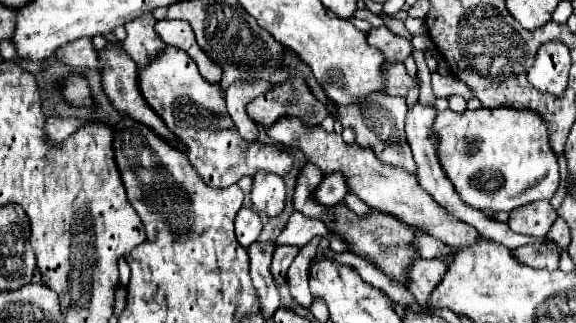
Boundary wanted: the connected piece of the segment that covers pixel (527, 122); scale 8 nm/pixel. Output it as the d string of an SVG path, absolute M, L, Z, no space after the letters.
M480 108L476 112L466 110L464 114L456 114L452 110L438 112L434 122L434 132L440 140L438 158L440 164L454 184L460 198L472 208L490 208L490 210L514 210L518 206L536 202L536 200L552 200L558 186L558 160L548 142L546 122L538 116L538 112L516 110L516 108Z

